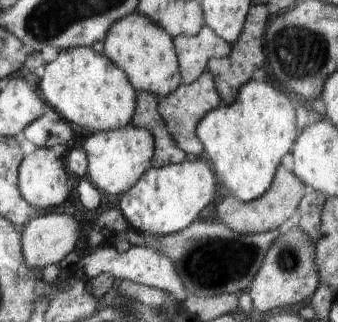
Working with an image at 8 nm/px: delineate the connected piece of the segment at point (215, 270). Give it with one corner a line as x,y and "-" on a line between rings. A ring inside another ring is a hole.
201,219
168,236
140,234
129,228
126,233
121,233
120,238
128,240
132,247
148,246
152,250
166,252
176,266
178,278
181,278
188,293
194,296
213,297
228,293
240,297
244,292
248,292
255,274
264,262
266,252
280,234
282,229
278,228
260,234
240,234
236,230
230,230
225,224
215,222
214,219

